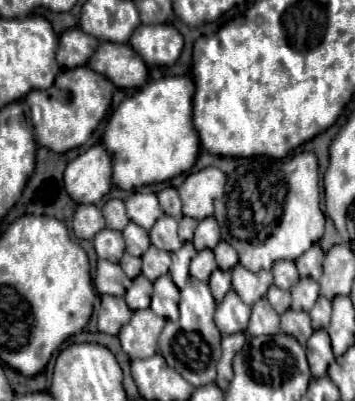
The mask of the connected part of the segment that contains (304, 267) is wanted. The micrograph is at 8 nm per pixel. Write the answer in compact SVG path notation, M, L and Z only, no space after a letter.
M315 243L307 253L303 253L297 261L297 270L300 277L313 277L319 279L322 273L323 251Z

